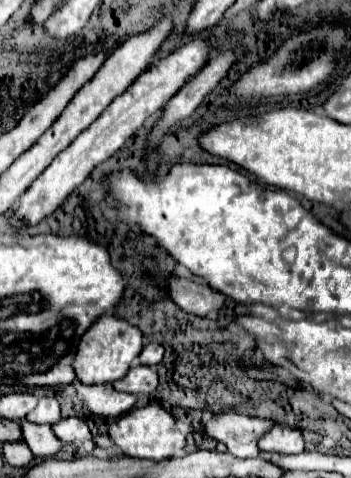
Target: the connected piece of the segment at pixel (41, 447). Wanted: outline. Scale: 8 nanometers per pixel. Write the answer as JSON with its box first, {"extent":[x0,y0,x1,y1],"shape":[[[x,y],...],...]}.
{"extent":[18,420,60,458],"shape":[[[18,420],[20,428],[22,428],[22,436],[28,444],[28,448],[32,450],[34,456],[38,458],[46,458],[46,456],[54,456],[60,450],[60,440],[54,436],[52,428],[46,424],[34,424],[24,420]]]}

